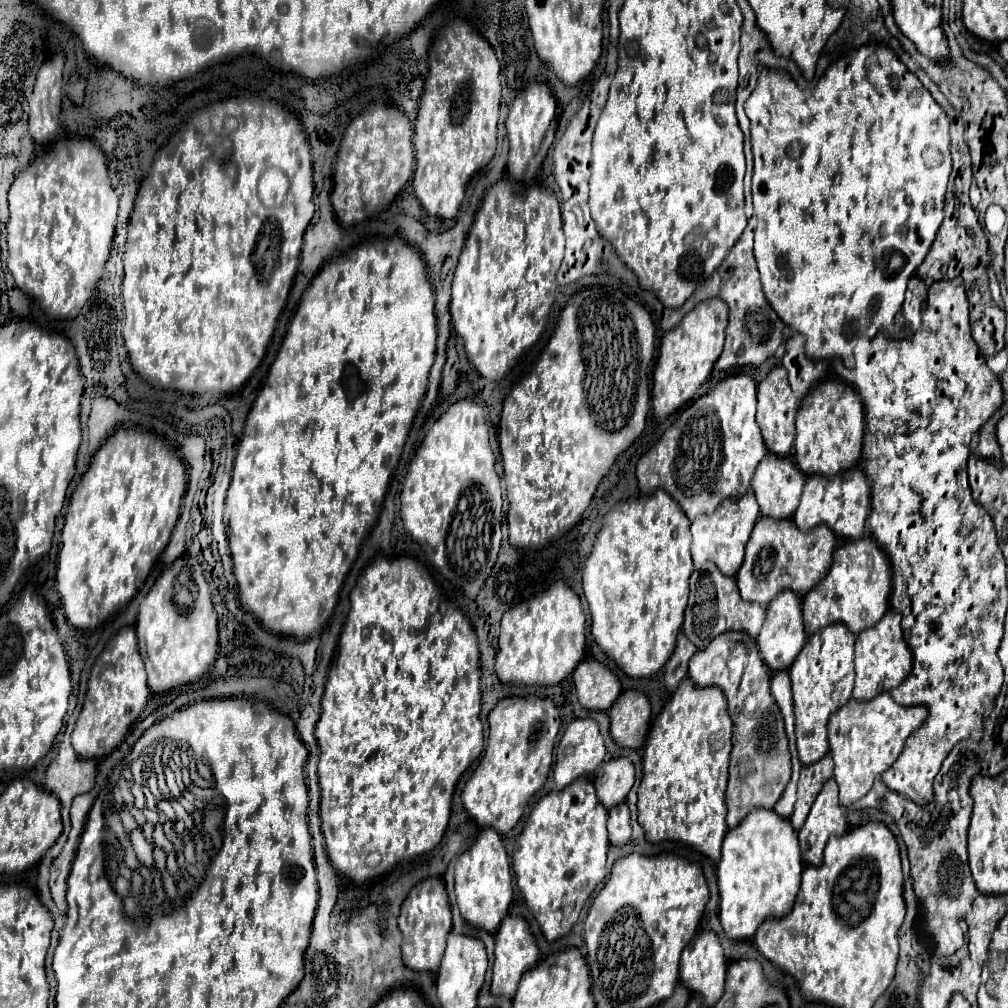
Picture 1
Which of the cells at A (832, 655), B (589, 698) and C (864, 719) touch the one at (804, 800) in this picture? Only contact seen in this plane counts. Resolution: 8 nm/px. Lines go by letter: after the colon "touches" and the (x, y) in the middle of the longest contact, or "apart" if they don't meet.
A: touches (816, 760)
B: apart
C: touches (833, 763)

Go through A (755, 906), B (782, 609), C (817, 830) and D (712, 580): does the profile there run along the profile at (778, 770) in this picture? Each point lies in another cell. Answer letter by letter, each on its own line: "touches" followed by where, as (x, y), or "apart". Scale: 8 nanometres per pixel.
A: touches (749, 814)
B: touches (762, 656)
C: apart
D: touches (727, 631)

